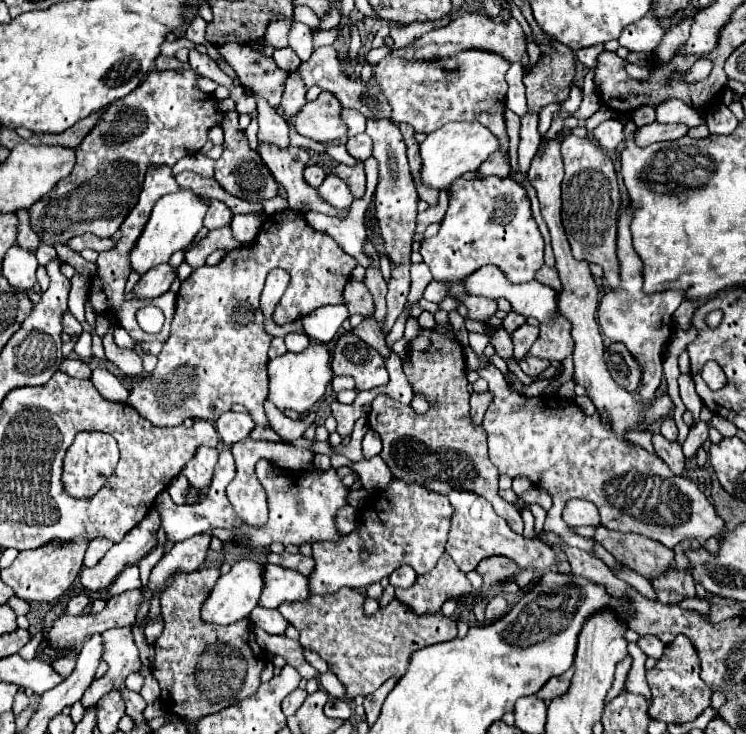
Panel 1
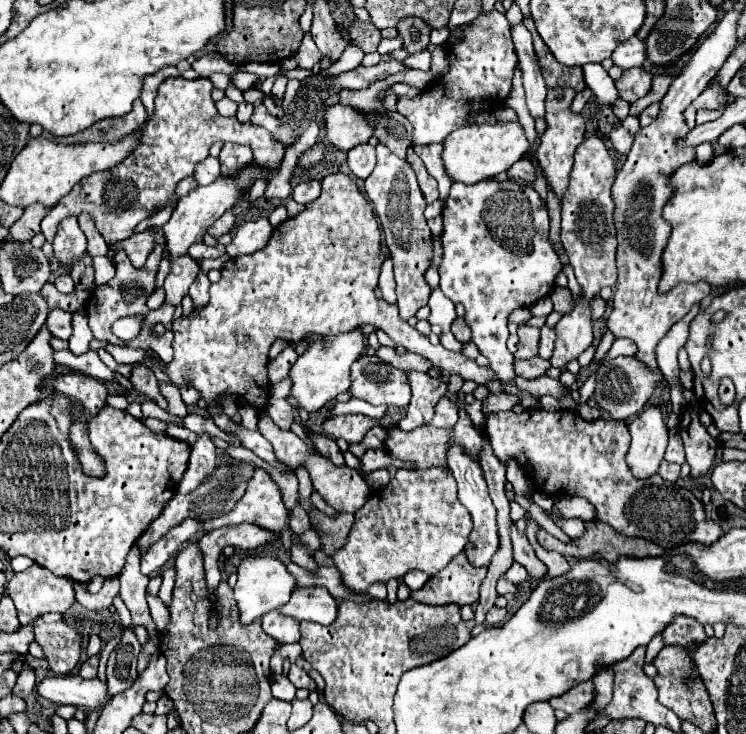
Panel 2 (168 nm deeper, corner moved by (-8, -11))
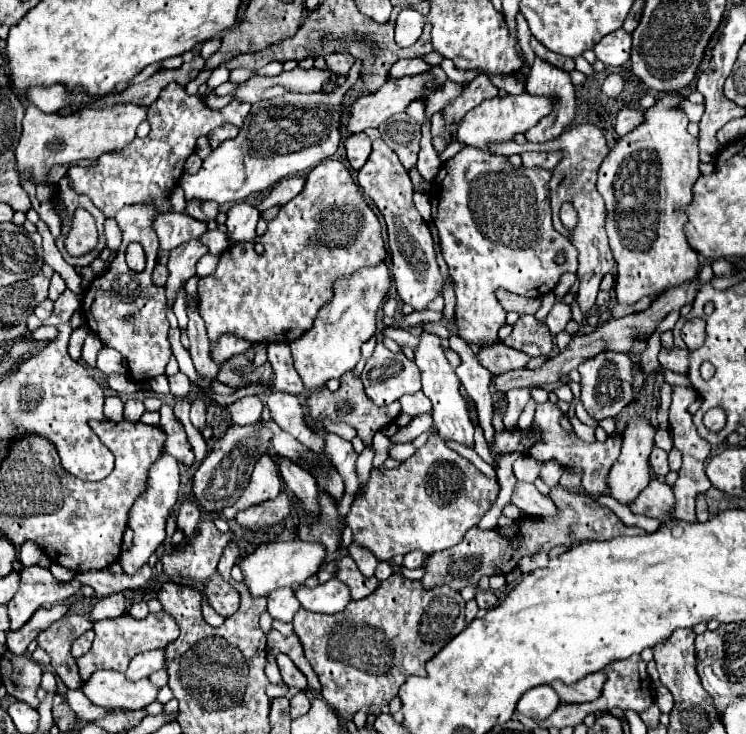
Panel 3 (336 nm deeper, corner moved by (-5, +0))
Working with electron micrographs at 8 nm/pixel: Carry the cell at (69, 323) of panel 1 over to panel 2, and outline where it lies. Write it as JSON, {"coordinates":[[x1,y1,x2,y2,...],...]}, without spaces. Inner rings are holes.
{"coordinates":[[60,308,50,310,50,316,46,320,46,326,50,328,50,332,60,338,60,340,68,340,72,336,72,314,64,312]]}

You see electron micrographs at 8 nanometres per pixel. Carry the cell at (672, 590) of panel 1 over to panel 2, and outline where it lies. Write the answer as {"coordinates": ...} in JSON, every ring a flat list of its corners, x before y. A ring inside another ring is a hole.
{"coordinates":[[686,614,674,616,674,620,668,624,662,636,664,636,664,644,680,644,686,650,690,650,694,642,700,642,702,638,706,638,702,624,696,618,690,618]]}

